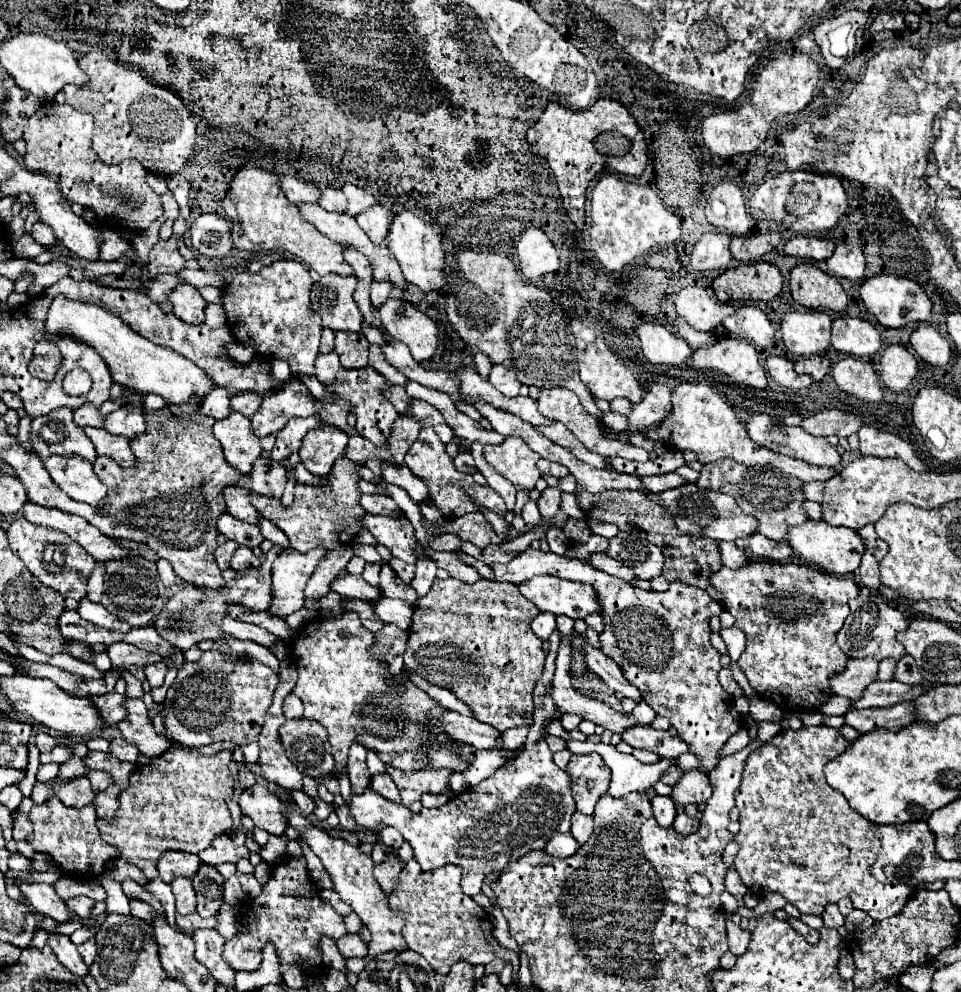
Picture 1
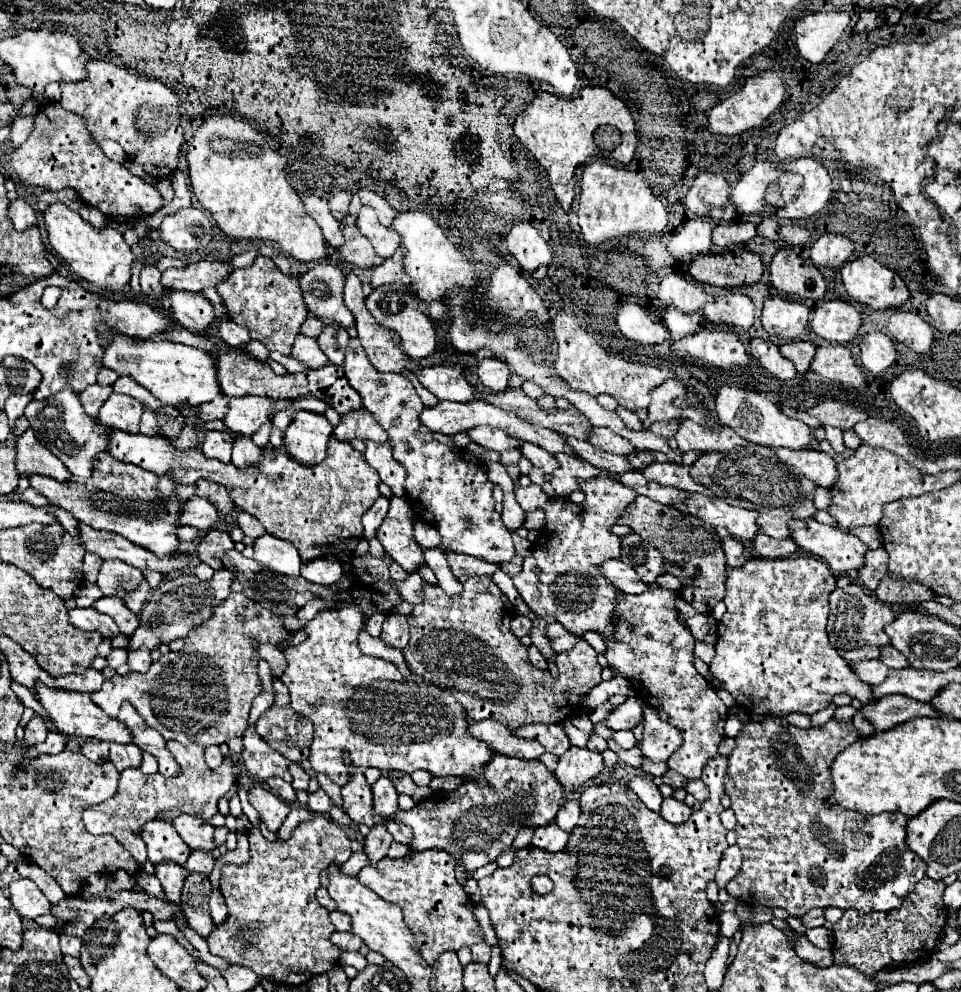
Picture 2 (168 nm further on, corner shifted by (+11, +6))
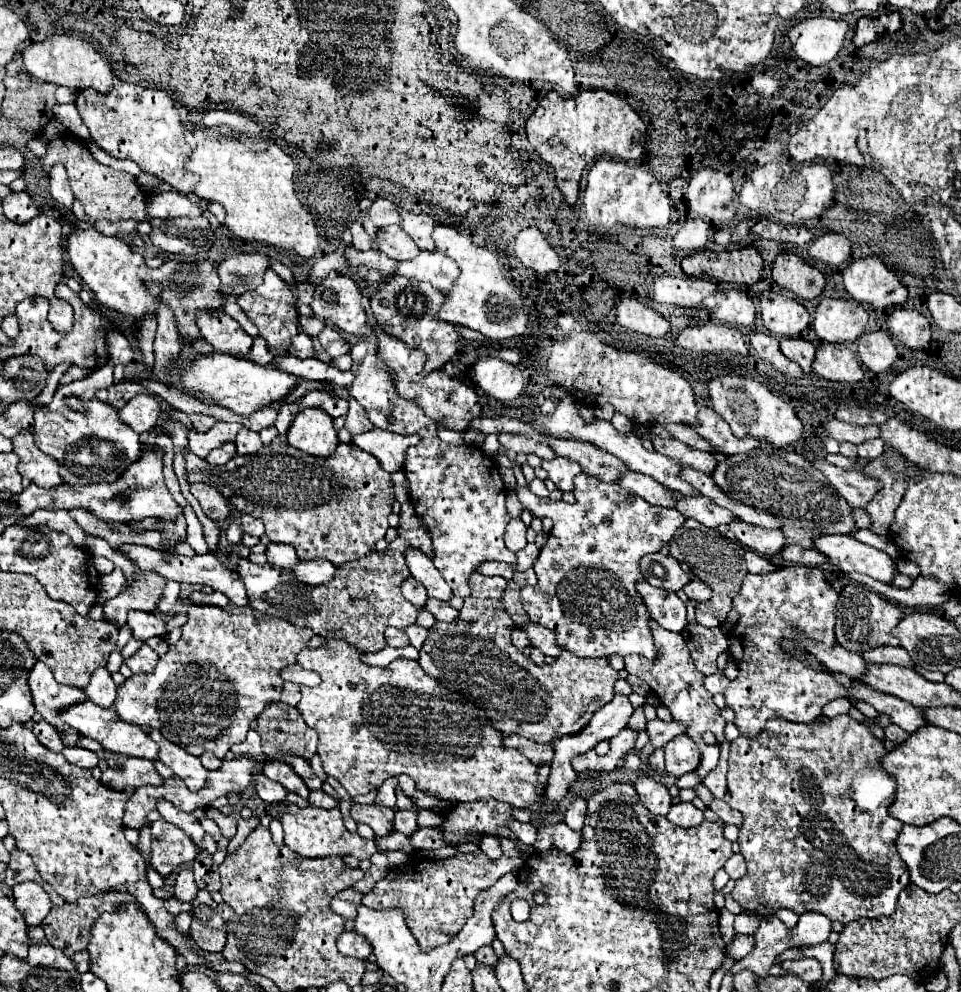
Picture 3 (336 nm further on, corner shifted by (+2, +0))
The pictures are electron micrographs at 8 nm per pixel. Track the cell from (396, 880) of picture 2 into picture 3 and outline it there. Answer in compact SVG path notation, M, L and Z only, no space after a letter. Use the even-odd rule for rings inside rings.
M483 852L477 854L457 854L445 860L417 860L403 868L393 868L389 876L373 888L373 892L363 896L363 904L371 910L401 908L405 922L419 942L423 952L433 950L439 944L449 942L473 916L473 902L481 890L487 890L507 872L517 872L523 866L523 858L501 856L497 864L489 860Z

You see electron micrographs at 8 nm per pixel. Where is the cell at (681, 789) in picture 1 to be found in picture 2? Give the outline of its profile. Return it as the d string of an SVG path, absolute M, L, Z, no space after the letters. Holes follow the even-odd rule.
M686 780L684 790L686 790L688 794L692 794L692 796L694 796L696 800L700 800L700 802L704 802L704 800L708 798L708 788L706 788L706 784L704 784L702 780Z

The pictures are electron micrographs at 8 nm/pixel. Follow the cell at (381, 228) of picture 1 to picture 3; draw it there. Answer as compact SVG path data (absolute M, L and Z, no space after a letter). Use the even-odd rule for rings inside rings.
M387 226L377 236L377 246L381 252L385 252L389 258L395 260L411 260L419 254L417 244L401 226Z

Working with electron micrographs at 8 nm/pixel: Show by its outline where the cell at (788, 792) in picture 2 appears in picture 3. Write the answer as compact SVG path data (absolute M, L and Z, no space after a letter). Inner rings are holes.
M837 716L833 720L825 722L789 722L783 718L773 718L765 724L765 730L755 738L749 740L745 736L739 736L735 742L731 742L731 754L729 754L729 772L727 772L727 786L731 792L729 806L739 810L745 818L745 824L739 830L739 846L741 854L747 862L747 874L735 882L733 888L733 898L743 906L747 912L755 912L759 916L773 916L777 910L787 908L793 910L797 916L805 912L819 912L827 916L831 922L839 920L841 924L849 924L857 918L879 918L879 916L889 916L895 912L897 906L897 896L903 888L909 886L909 870L905 862L897 856L895 850L895 838L903 828L903 822L893 818L887 808L893 804L893 794L895 794L895 782L893 776L883 770L881 758L887 754L883 742L871 736L871 732L853 720L851 716Z

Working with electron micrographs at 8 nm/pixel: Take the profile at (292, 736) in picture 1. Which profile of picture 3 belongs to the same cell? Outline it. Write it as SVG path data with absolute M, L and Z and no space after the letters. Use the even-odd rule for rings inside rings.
M271 702L263 714L257 716L257 732L267 758L275 758L277 754L295 754L311 760L317 750L317 734L313 728L305 724L293 706L283 702Z

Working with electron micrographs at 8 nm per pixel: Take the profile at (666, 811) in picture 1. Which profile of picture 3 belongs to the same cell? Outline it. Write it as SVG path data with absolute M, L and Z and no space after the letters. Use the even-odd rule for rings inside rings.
M639 776L633 786L635 786L641 802L649 808L651 814L665 816L669 812L669 808L671 808L671 796L669 796L667 788L661 782L657 782L651 776Z

